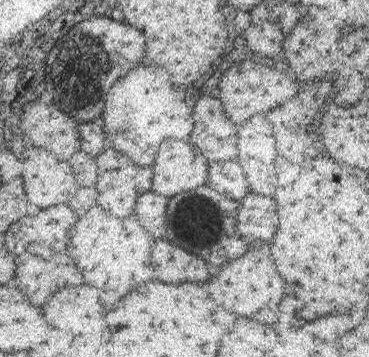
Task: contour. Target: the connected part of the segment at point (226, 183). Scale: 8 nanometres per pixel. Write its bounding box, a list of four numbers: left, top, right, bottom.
[208,145,256,201]

